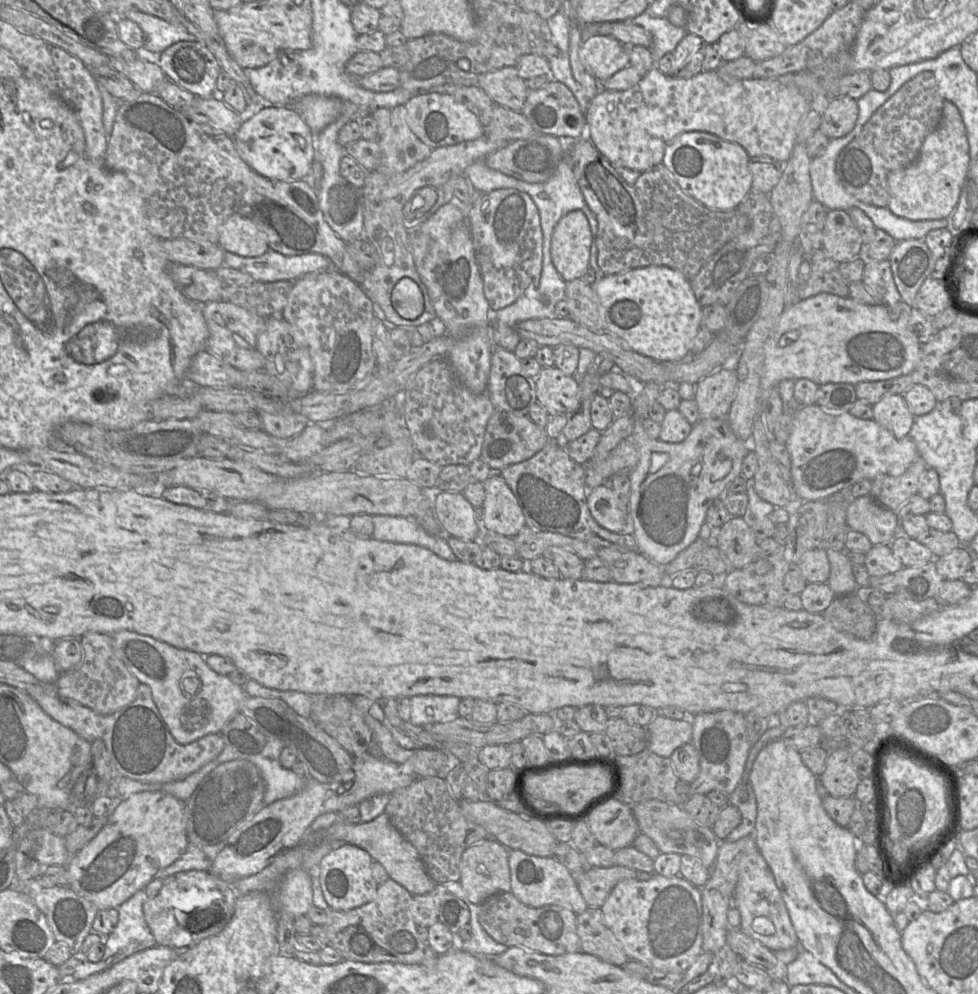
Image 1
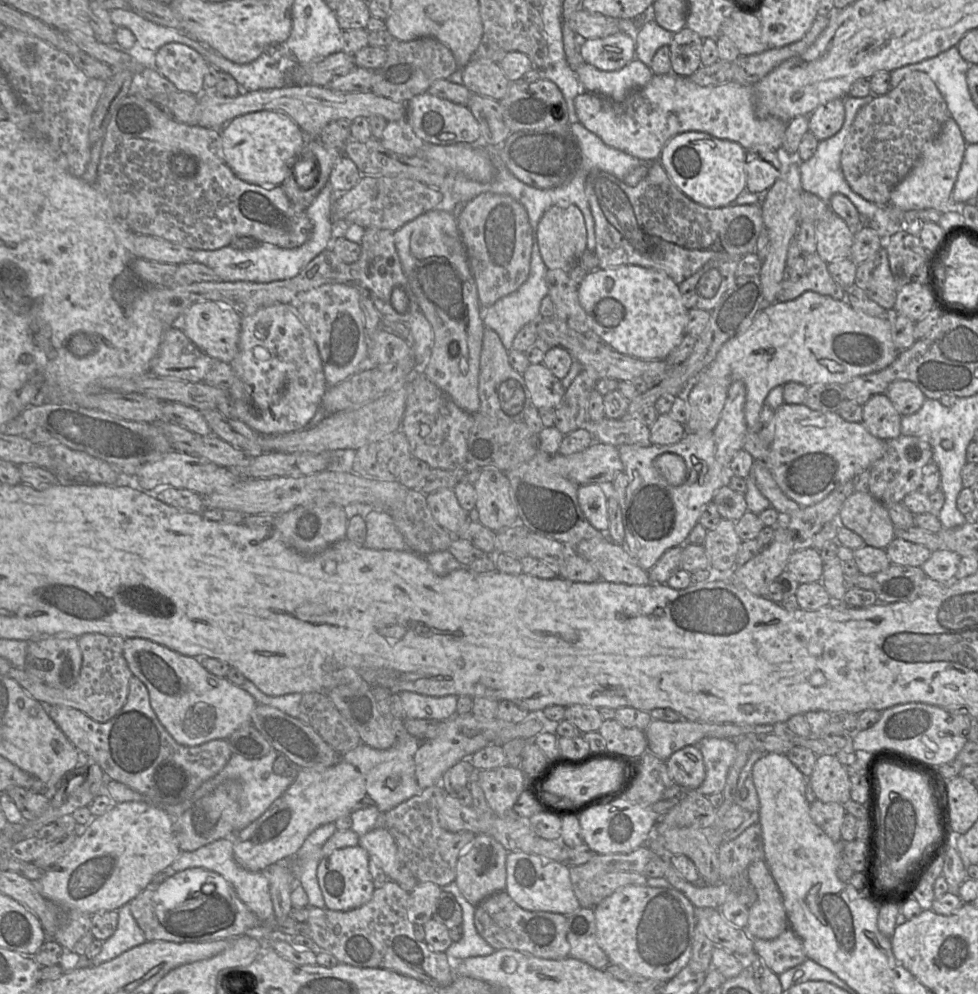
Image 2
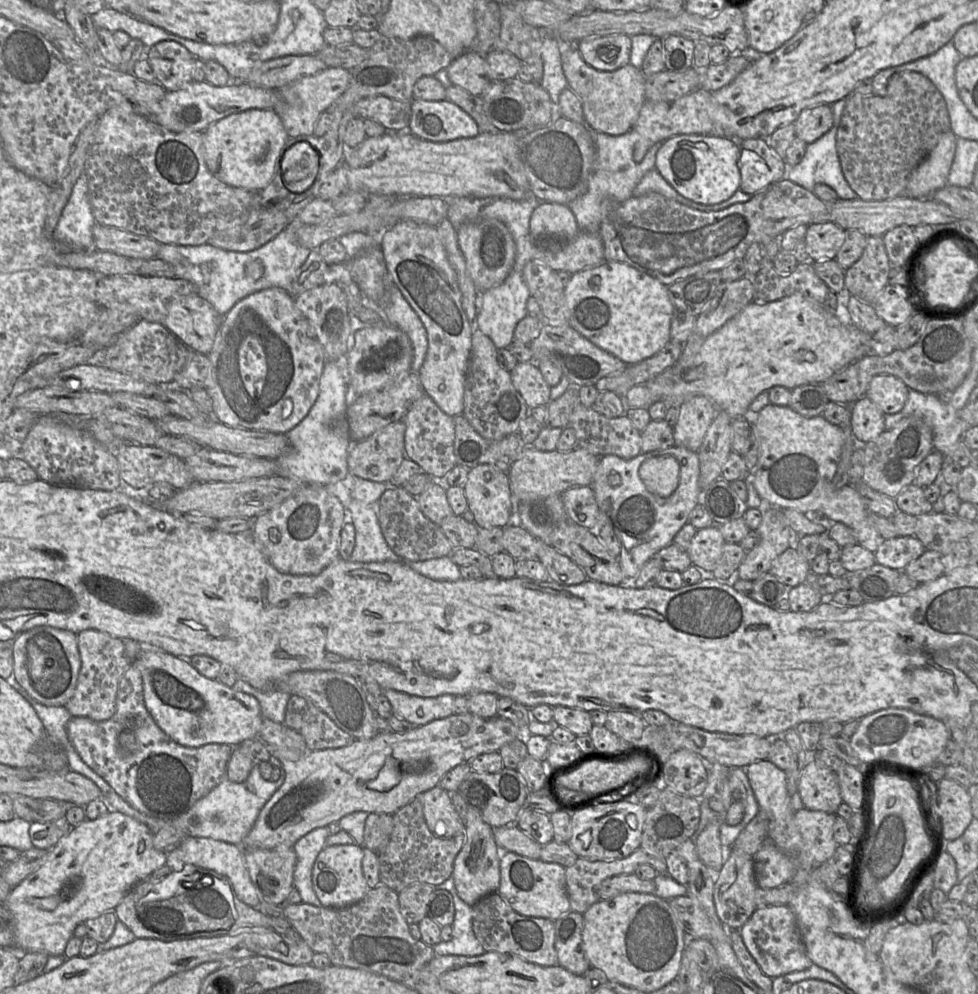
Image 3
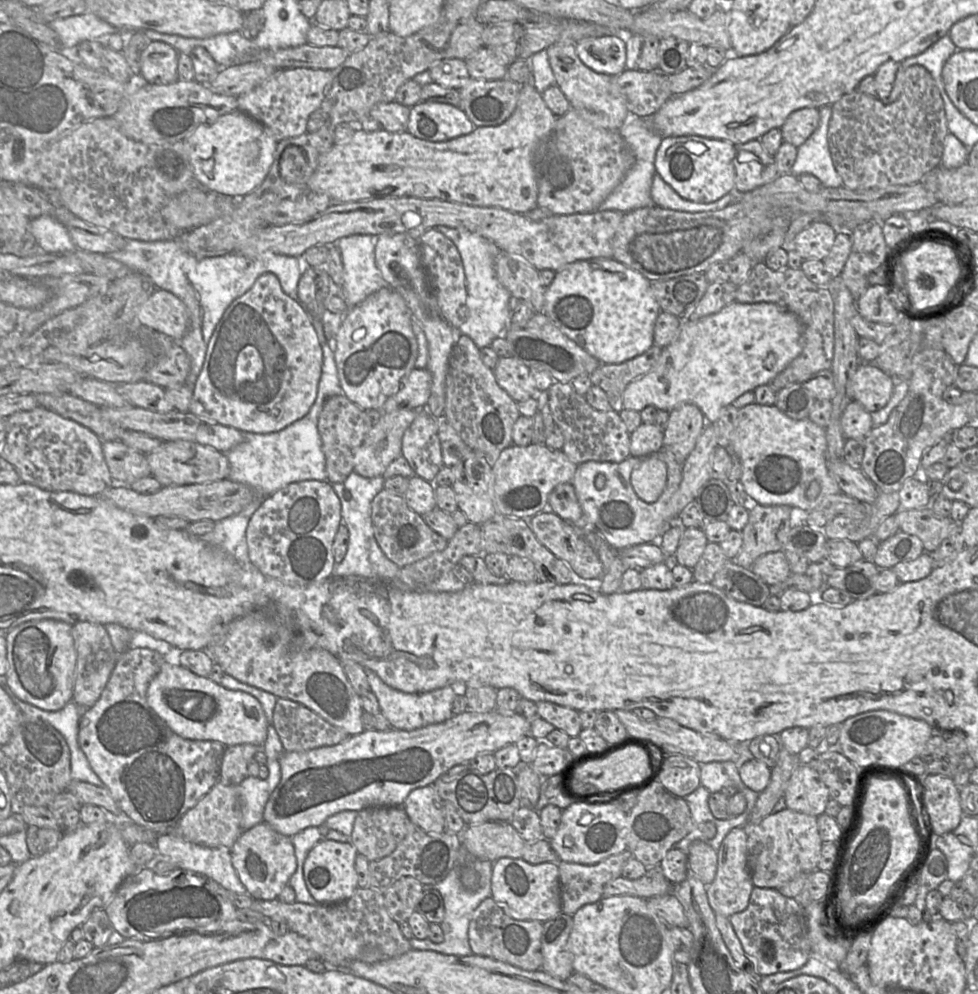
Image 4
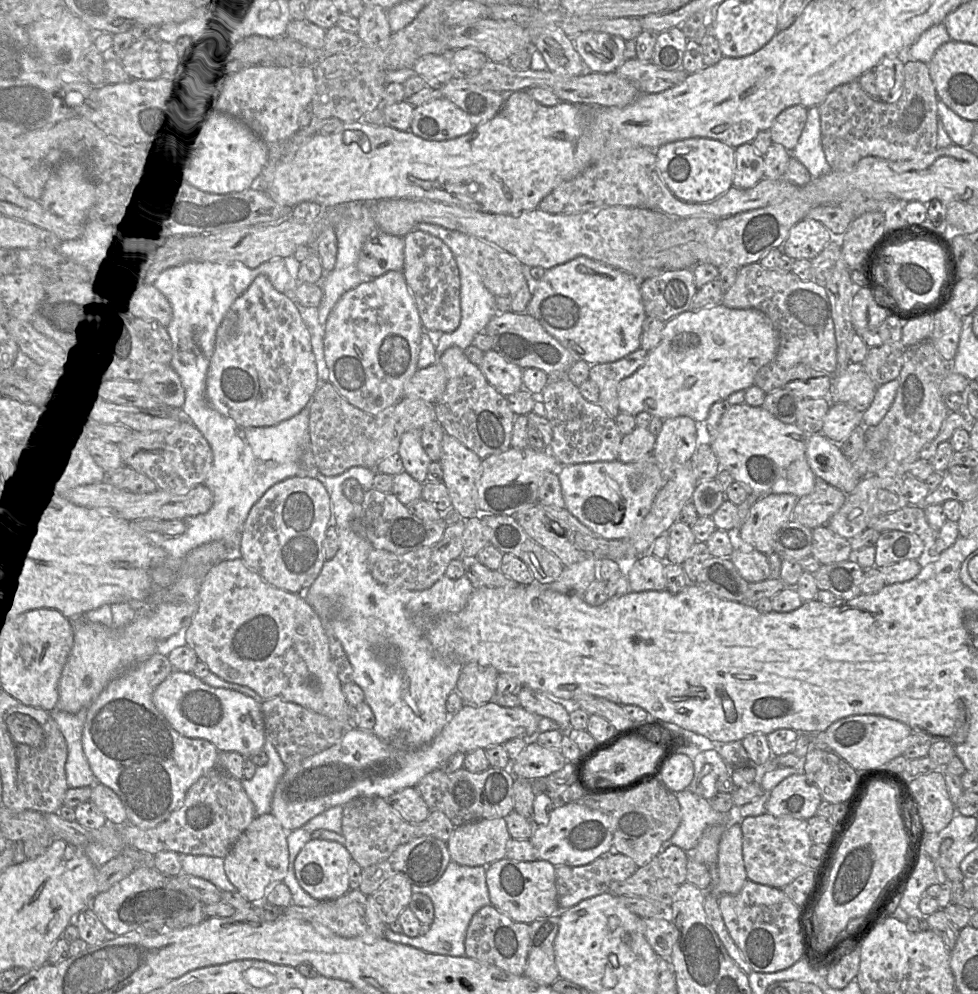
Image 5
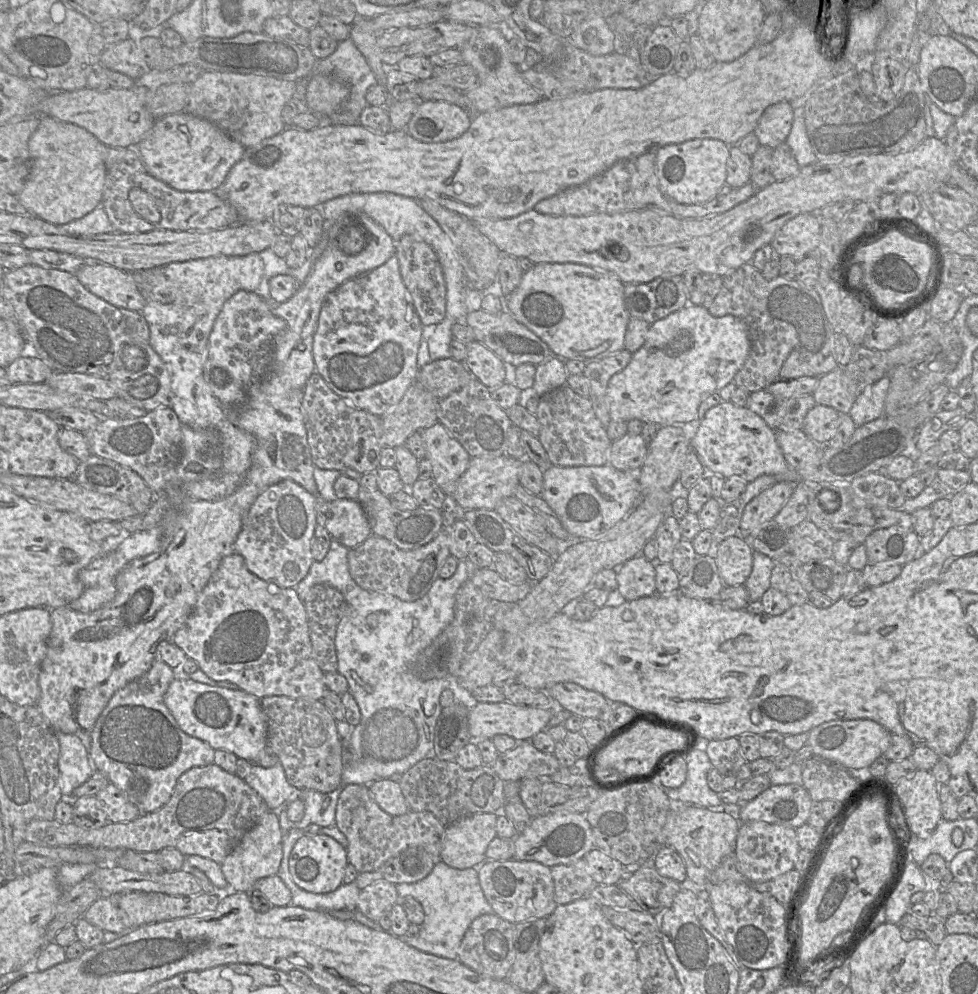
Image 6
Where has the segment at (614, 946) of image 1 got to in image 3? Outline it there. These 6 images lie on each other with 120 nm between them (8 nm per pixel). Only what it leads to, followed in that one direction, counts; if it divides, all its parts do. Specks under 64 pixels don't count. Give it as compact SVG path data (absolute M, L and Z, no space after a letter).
M574 911L554 921L558 965L575 975L583 975L591 967L582 949L583 925L583 914Z

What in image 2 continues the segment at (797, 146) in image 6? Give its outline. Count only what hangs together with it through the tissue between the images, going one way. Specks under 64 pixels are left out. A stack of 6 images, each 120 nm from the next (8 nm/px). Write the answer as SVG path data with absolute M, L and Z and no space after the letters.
M872 92L862 98L852 96L842 97L845 108L845 120L842 128L834 136L820 141L816 152L809 160L800 162L801 184L804 191L818 196L827 203L829 203L830 198L834 194L843 194L853 203L867 223L872 223L872 218L875 216L877 211L880 208L885 208L886 206L869 202L851 189L841 168L841 154L858 110L873 100L874 97L876 97L876 95L872 94Z

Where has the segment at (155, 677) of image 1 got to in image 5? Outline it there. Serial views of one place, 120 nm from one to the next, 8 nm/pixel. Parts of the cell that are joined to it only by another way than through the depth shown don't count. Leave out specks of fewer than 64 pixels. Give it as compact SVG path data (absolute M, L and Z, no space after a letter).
M173 670L153 692L156 708L181 735L210 741L219 752L237 752L246 758L263 749L266 736L260 704L237 690L213 687L191 672Z

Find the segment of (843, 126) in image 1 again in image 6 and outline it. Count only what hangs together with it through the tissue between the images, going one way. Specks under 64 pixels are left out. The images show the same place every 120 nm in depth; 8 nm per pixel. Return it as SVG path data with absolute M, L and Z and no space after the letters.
M789 101L769 106L761 115L754 130L761 146L776 148L786 142L794 119L794 109Z

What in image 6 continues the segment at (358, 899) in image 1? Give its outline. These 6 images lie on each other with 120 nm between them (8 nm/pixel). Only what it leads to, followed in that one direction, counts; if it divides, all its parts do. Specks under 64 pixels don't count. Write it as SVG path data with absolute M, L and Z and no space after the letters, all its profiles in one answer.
M323 834L302 836L289 856L289 871L294 883L301 889L316 894L333 892L341 886L347 865L346 849L335 839Z

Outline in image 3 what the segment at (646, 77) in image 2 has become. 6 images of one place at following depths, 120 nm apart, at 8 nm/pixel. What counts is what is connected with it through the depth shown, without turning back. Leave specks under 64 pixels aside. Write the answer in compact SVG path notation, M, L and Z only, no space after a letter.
M564 45L561 61L568 88L581 100L584 122L589 129L612 136L625 134L632 129L646 101L646 76L641 69L628 63L614 71L596 70L583 60L575 45Z

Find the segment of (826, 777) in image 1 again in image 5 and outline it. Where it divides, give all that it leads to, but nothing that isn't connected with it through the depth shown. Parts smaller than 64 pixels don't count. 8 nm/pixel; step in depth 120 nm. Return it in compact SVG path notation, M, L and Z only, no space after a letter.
M802 773L790 775L774 787L765 808L773 816L808 820L816 815L822 801L818 787Z

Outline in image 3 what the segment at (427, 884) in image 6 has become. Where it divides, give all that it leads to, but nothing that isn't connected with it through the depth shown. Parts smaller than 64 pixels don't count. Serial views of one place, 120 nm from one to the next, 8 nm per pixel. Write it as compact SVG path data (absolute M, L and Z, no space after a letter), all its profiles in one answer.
M453 877L434 885L451 893L454 900L455 916L452 923L453 934L449 941L441 941L432 946L435 955L478 956L485 952L472 929L473 907L465 903L457 893Z

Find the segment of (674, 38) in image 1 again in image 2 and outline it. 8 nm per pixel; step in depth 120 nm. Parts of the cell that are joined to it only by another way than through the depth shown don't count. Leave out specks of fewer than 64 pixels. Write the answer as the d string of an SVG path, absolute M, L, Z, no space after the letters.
M649 21L633 33L636 59L649 66L656 51L669 46L674 33L662 28L656 21Z

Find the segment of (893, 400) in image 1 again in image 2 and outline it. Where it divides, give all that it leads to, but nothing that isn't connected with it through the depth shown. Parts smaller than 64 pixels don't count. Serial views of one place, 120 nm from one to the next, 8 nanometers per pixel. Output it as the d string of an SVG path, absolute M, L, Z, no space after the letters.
M885 393L872 396L862 408L862 424L873 436L886 441L901 435L902 416Z

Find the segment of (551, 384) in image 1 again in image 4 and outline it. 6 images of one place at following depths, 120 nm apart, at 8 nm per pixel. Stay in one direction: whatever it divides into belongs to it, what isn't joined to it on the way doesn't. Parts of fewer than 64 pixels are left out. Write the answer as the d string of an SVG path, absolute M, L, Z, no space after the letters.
M499 357L493 372L498 385L516 402L534 397L539 392L530 368L514 357Z

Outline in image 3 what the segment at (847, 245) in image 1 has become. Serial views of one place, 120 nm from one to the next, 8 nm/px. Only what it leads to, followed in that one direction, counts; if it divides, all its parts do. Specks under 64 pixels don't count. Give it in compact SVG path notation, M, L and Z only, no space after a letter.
M831 222L808 226L806 249L814 261L834 259L845 241L845 230Z

